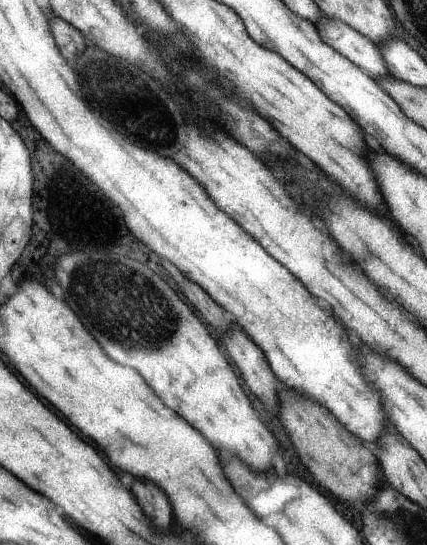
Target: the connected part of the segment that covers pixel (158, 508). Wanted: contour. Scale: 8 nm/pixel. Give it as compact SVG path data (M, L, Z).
M137 477L133 479L131 485L133 485L133 495L137 495L137 499L141 499L141 507L145 507L145 511L149 511L149 515L153 515L153 519L157 519L157 527L167 529L169 521L171 521L167 495L159 487L153 487L151 481L137 481Z

